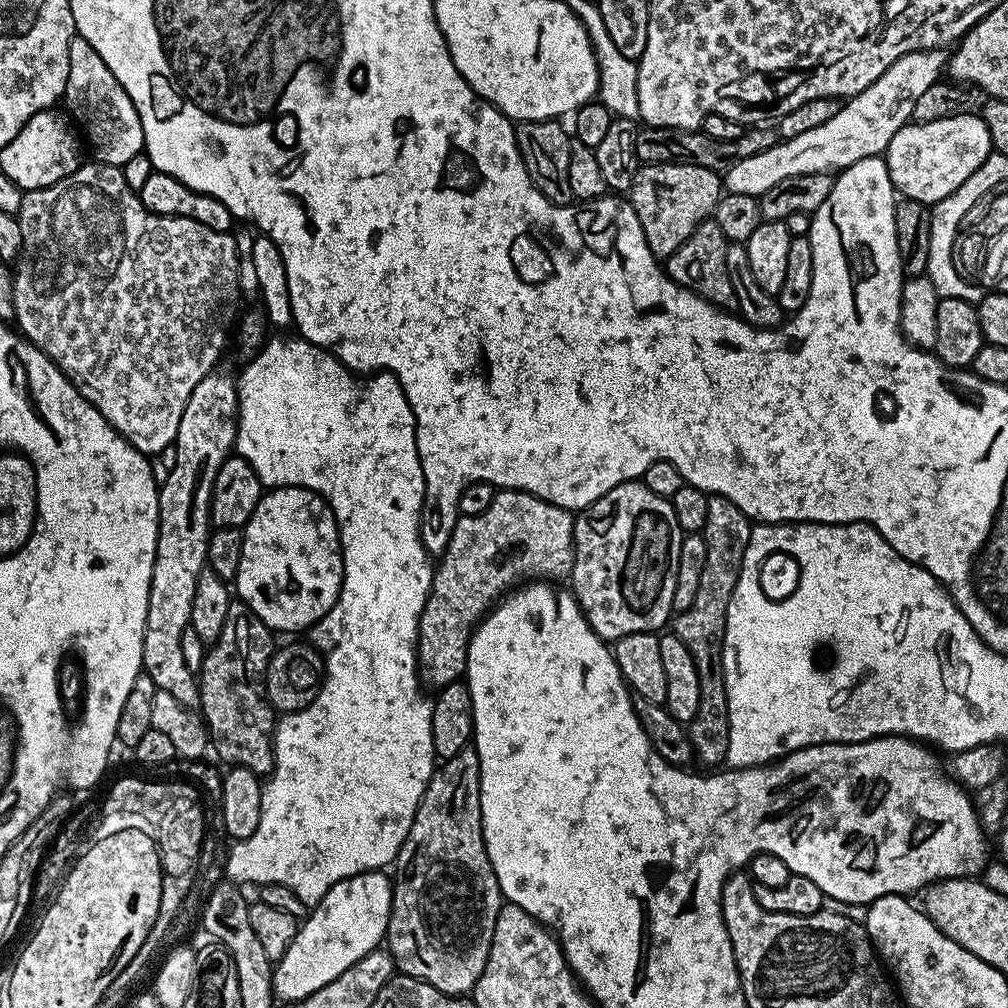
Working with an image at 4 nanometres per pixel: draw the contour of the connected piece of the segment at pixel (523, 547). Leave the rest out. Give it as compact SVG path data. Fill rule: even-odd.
M505 488L497 491L490 506L486 506L482 514L460 516L443 556L439 557L435 565L432 588L428 591L428 601L422 610L420 640L416 644L421 681L429 689L439 690L461 679L468 667L468 643L472 641L473 631L493 605L505 593L523 585L529 578L536 582L567 581L572 574L575 553L573 513L529 492Z

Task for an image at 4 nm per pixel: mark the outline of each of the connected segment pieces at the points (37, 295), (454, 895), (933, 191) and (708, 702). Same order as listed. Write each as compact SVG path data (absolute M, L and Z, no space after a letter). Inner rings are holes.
M81 163L80 169L74 174L53 179L45 188L32 188L23 193L18 213L22 226L22 246L12 272L14 324L25 340L35 348L42 349L63 370L64 376L82 394L82 398L91 402L120 436L127 436L139 452L152 458L155 452L164 452L167 448L169 451L175 445L178 422L182 422L182 410L186 410L186 402L190 402L194 386L198 386L198 382L202 382L202 378L206 378L219 365L216 363L224 352L228 331L231 328L233 331L237 319L236 303L240 304L242 300L238 250L232 232L210 230L210 226L185 216L163 216L146 210L137 192L126 186L123 167L91 163Z
M475 747L458 750L454 758L443 761L433 772L420 799L414 822L402 842L394 861L392 909L386 947L403 975L413 976L447 996L467 997L486 970L494 922L502 903L498 878L490 862L484 841L480 809L480 759Z
M963 112L957 116L938 118L934 122L904 124L902 130L898 130L894 138L890 138L886 159L892 187L897 193L905 200L917 200L931 206L942 198L954 194L954 190L958 190L958 186L962 186L966 178L970 178L970 174L974 174L974 170L978 170L978 166L982 166L982 162L986 162L986 158L993 155L993 152L990 130L983 115Z
M709 495L706 526L702 533L706 542L706 567L702 569L702 579L694 602L690 602L685 612L675 613L674 616L674 634L682 638L686 650L690 650L690 658L694 658L694 666L698 666L698 682L702 682L702 702L698 706L698 714L694 714L691 724L687 725L687 730L695 759L704 764L723 765L726 761L726 746L730 742L722 650L730 598L734 594L734 586L738 586L740 581L742 562L746 558L753 527L753 521L742 510L738 510L730 498Z

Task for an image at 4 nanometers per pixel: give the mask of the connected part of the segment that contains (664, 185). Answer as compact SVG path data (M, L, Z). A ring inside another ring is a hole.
M641 164L636 169L636 177L632 183L630 203L634 214L638 214L638 222L642 222L642 234L646 234L646 246L657 258L666 258L694 234L694 230L709 219L716 211L716 203L722 195L722 176L717 169L693 164Z

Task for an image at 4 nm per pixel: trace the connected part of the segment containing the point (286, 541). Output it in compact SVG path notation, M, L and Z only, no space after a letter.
M273 488L261 495L254 514L248 519L248 523L244 525L242 531L244 533L242 562L238 562L238 574L234 581L235 595L247 608L254 610L254 614L258 614L258 618L262 618L262 622L272 629L273 633L300 631L300 633L303 633L313 624L317 624L336 604L336 600L340 597L340 587L344 581L344 557L340 546L340 527L336 525L336 519L330 505L317 492L311 492L308 488Z

